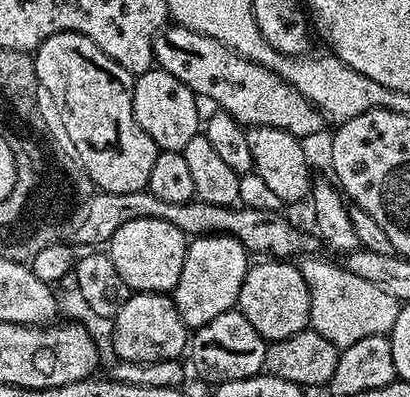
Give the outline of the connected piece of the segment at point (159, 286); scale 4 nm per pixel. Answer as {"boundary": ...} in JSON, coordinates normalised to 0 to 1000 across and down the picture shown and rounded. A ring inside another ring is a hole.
{"boundary":[[[341,549],[332,559],[310,559],[293,569],[283,589],[263,610],[263,642],[273,650],[273,670],[293,680],[293,700],[327,736],[402,736],[422,738],[429,710],[439,710],[439,680],[449,680],[449,650],[454,647],[454,620],[459,597],[441,584],[420,559],[400,559],[380,549]]]}

